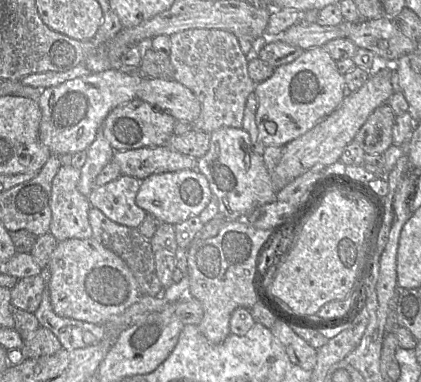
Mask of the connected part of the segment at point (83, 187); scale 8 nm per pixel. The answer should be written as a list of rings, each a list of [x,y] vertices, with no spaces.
[[[103,127],[99,128],[95,140],[87,149],[87,158],[81,168],[78,189],[88,197],[95,187],[95,178],[112,161],[115,150],[105,137]]]

